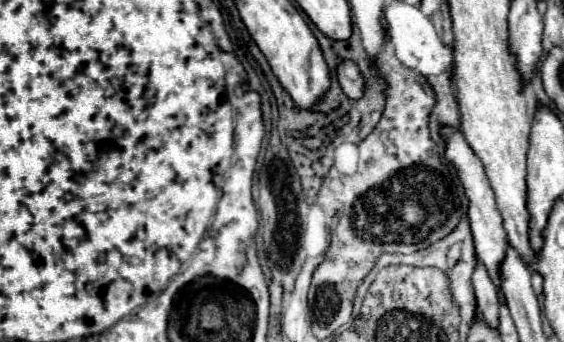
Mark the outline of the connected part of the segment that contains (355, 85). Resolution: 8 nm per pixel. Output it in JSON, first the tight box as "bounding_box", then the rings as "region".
{"bounding_box":[337,60,363,98],"region":[[[343,60],[337,66],[337,78],[339,78],[339,84],[341,84],[343,92],[349,98],[361,98],[361,94],[363,94],[363,76],[361,76],[359,68],[355,66],[355,62]]]}

